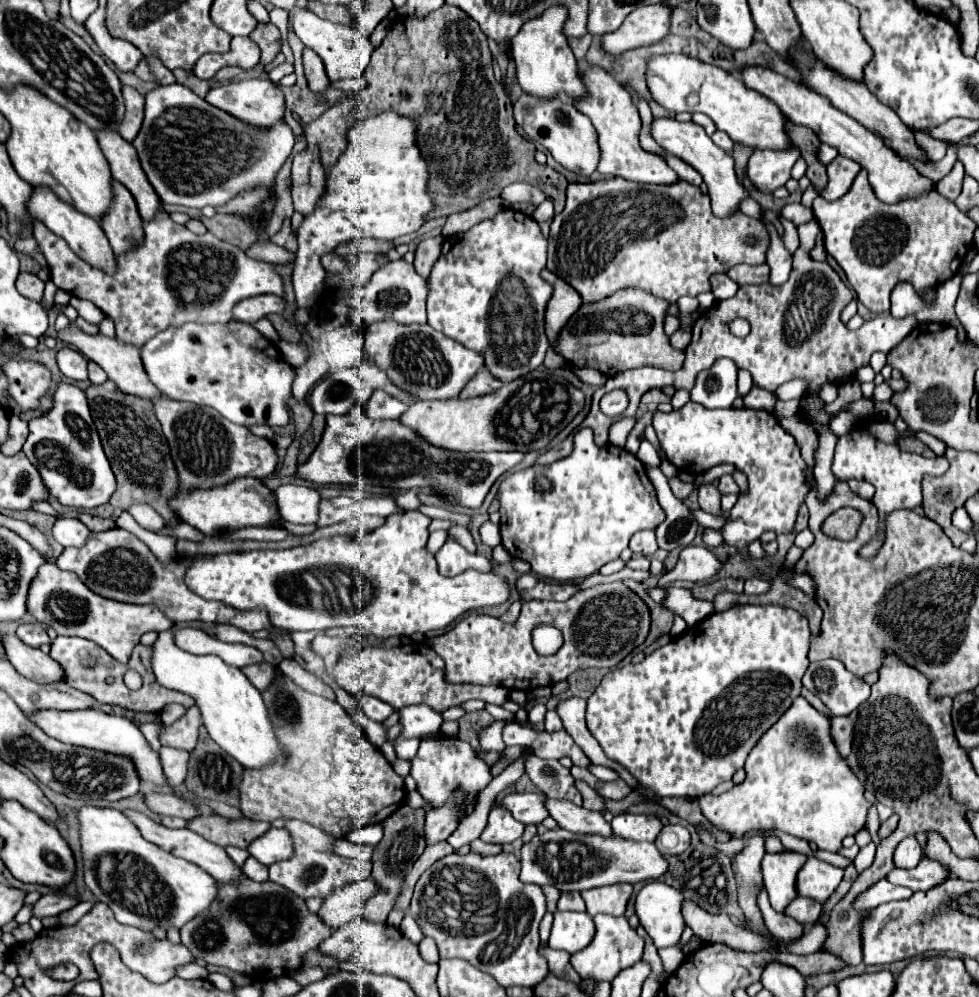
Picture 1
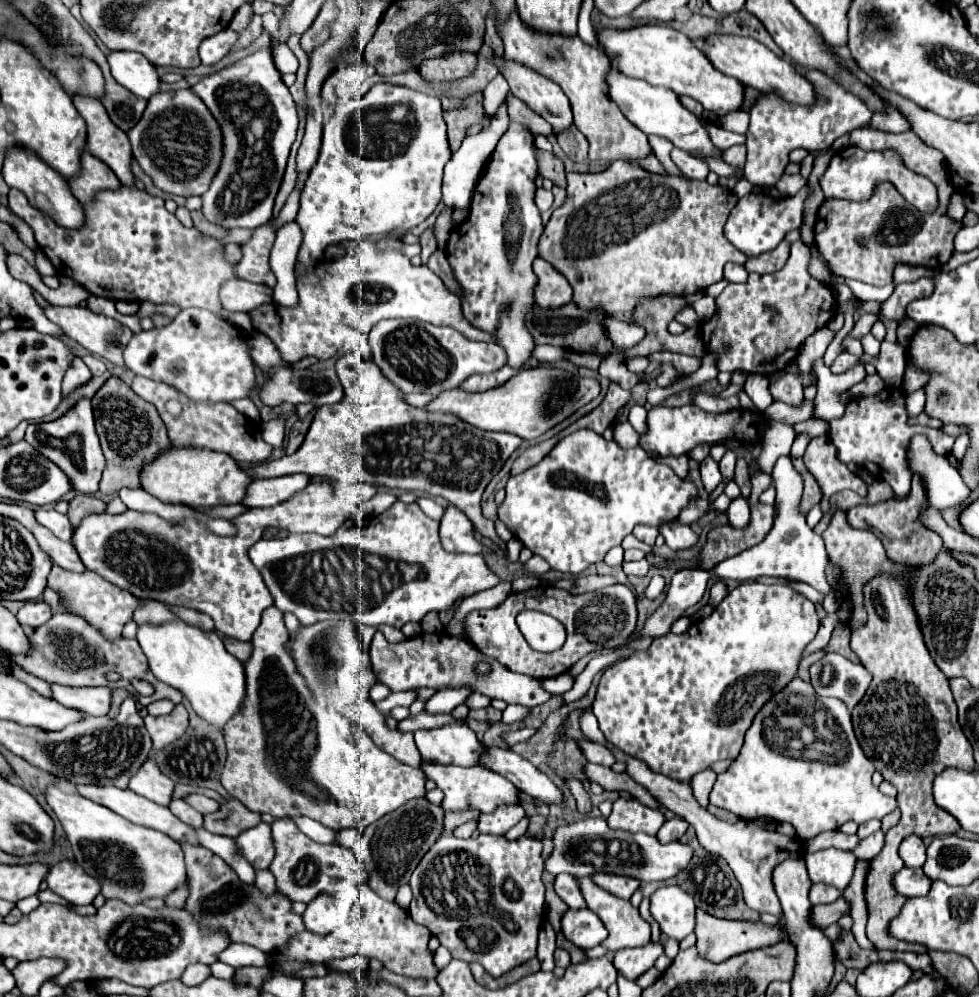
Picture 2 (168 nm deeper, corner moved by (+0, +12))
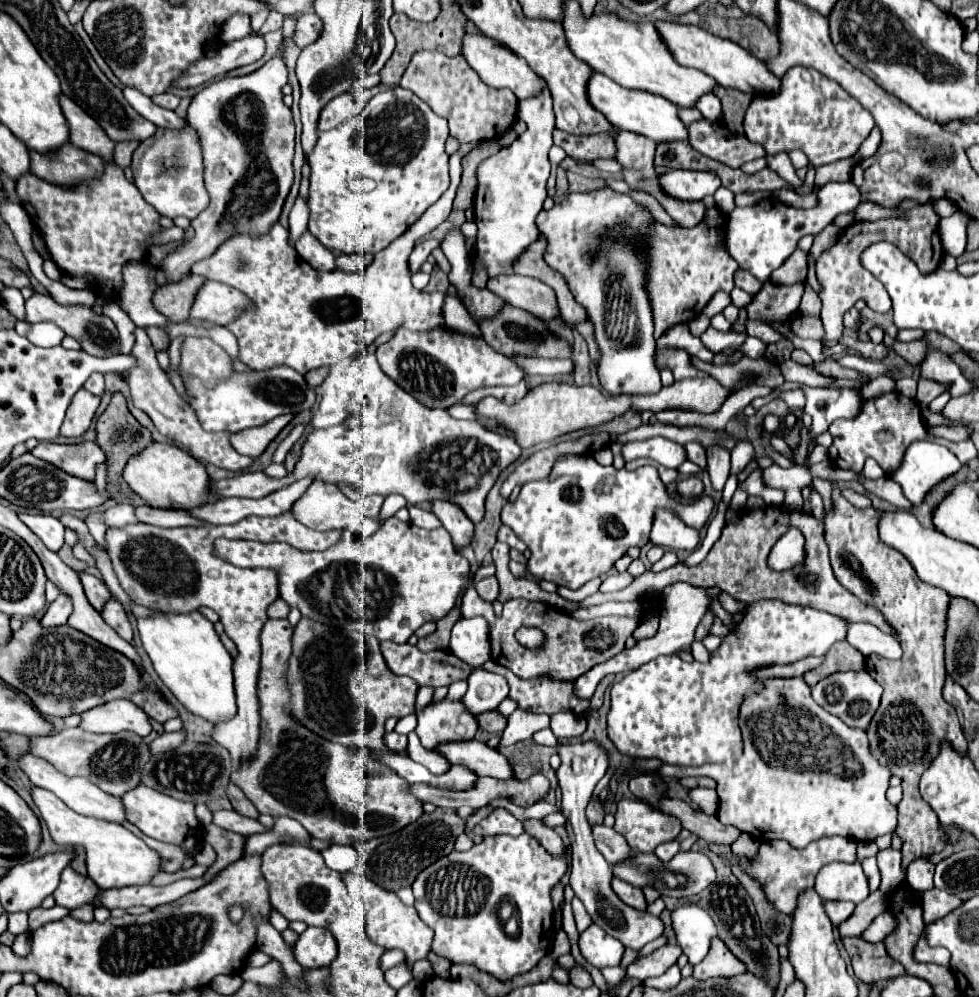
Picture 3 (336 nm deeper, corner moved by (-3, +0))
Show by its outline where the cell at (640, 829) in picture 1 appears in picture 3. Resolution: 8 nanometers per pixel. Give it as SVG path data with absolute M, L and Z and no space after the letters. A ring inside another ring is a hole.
M623 799L617 804L615 830L633 850L653 852L661 842L675 840L681 824L642 801Z

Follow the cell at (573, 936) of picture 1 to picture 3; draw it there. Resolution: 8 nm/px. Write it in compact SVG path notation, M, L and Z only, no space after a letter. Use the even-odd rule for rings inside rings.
M591 924L579 936L579 950L591 966L605 968L605 966L617 966L625 948L617 938L611 938L597 924Z

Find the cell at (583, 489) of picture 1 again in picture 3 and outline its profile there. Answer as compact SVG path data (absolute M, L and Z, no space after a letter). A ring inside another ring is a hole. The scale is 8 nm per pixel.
M589 454L559 456L551 474L543 480L527 482L517 500L501 510L501 522L509 526L531 550L527 570L531 576L577 590L585 582L609 572L631 546L643 548L649 542L655 512L659 508L675 512L687 526L701 530L715 504L711 496L681 502L667 492L657 468L617 470L601 466Z

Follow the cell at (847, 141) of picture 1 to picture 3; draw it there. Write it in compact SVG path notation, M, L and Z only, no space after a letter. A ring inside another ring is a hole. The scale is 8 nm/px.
M655 22L655 26L659 34L665 36L665 44L671 48L679 64L705 72L707 76L715 78L723 88L735 88L747 94L779 94L781 92L781 78L775 76L763 60L751 56L751 52L747 52L745 48L739 48L739 44L731 40L723 40L697 26L685 26L677 22Z

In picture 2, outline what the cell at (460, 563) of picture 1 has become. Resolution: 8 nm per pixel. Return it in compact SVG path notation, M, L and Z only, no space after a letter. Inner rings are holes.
M448 504L444 510L444 516L440 520L440 538L442 546L448 552L468 552L468 554L480 554L486 550L476 538L474 538L474 524L468 520L464 512L460 512L456 506Z

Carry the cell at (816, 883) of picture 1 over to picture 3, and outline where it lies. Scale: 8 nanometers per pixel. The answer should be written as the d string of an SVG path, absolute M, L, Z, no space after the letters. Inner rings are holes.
M831 862L819 870L815 890L823 900L849 900L859 904L869 896L867 878L859 862Z

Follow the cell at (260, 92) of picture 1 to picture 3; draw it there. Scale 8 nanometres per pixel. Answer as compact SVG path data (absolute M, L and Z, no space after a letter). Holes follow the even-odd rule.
M281 44L277 54L259 70L237 78L227 76L193 96L187 122L201 136L205 188L211 196L211 204L191 222L195 238L165 258L163 270L171 282L177 282L195 262L215 254L223 240L243 232L263 236L277 222L293 184L295 150L293 114L283 102L285 84L287 66Z

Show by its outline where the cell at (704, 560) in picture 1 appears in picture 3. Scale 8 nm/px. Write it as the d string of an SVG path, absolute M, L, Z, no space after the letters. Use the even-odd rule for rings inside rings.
M663 510L655 516L651 542L671 550L695 550L699 544L699 532L695 528L687 528L673 512Z

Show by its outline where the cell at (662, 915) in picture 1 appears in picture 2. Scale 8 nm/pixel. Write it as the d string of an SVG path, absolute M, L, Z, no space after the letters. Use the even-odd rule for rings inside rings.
M666 886L652 894L650 912L658 920L662 934L684 940L696 926L696 904L680 886Z

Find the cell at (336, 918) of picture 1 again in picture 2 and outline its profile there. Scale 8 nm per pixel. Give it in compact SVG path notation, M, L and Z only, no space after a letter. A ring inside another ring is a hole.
M318 896L314 902L308 904L306 912L302 914L304 926L308 932L326 936L328 932L334 930L334 916L336 916L336 904L328 896Z

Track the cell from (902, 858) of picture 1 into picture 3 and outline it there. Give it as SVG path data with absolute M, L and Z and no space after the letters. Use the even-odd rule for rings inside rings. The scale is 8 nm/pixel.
M917 858L907 868L907 882L915 892L923 892L927 888L933 888L933 872L935 866L927 858Z

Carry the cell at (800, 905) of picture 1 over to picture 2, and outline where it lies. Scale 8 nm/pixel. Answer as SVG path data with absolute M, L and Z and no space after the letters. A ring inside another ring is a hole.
M814 884L810 890L812 904L830 904L830 902L836 902L840 896L842 896L842 892L828 884Z

